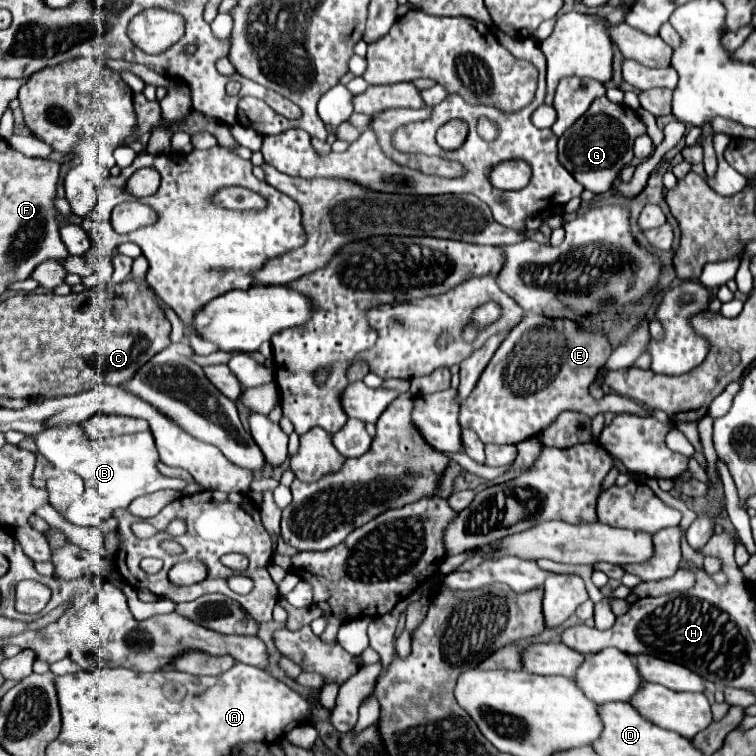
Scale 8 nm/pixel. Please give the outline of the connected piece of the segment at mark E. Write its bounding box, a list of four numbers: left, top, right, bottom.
[460,315,648,443]

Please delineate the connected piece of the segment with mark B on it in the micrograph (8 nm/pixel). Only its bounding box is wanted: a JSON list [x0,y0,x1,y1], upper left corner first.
[32,423,190,529]

